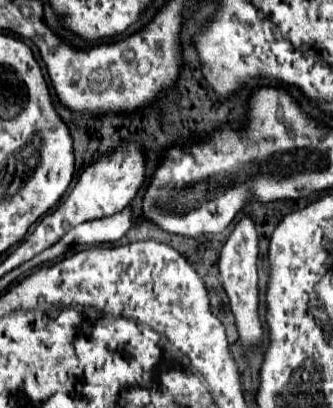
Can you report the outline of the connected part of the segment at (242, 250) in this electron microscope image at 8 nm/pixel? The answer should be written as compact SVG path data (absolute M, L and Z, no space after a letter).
M245 215L237 221L231 237L227 239L221 259L219 259L219 269L221 269L221 279L223 287L227 291L227 297L231 301L231 311L237 319L239 327L239 339L245 345L259 343L263 339L263 325L257 317L257 307L259 307L259 291L257 291L257 255L259 255L259 239L255 231L255 221L253 217Z

